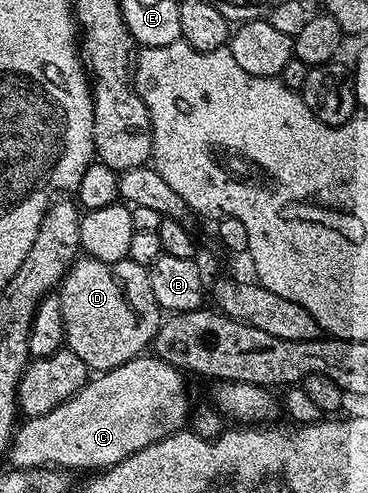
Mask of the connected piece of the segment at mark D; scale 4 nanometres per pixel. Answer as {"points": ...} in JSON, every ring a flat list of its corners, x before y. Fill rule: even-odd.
{"points":[[80,255,64,274,57,295,65,326,66,351,77,354,87,369,99,374,144,355,161,323,161,309,153,298,151,273,129,259,101,262]]}

